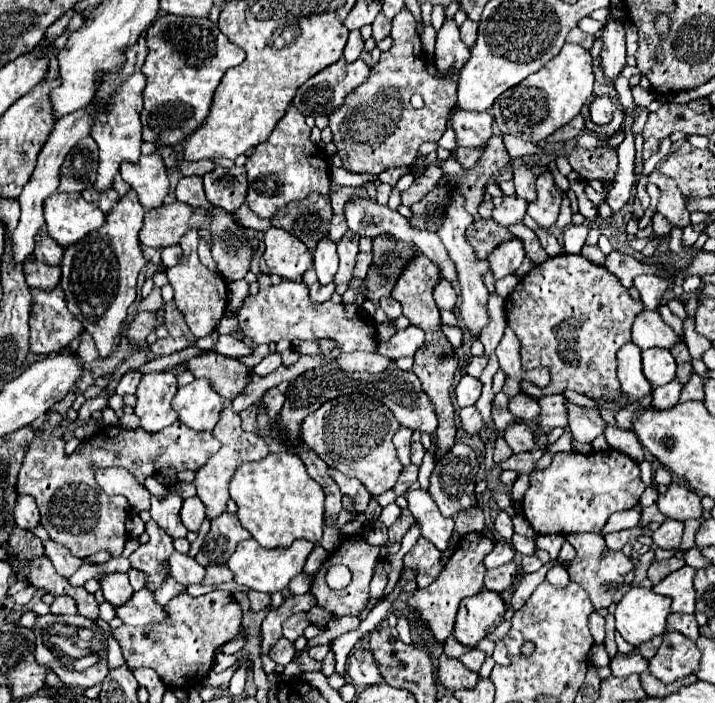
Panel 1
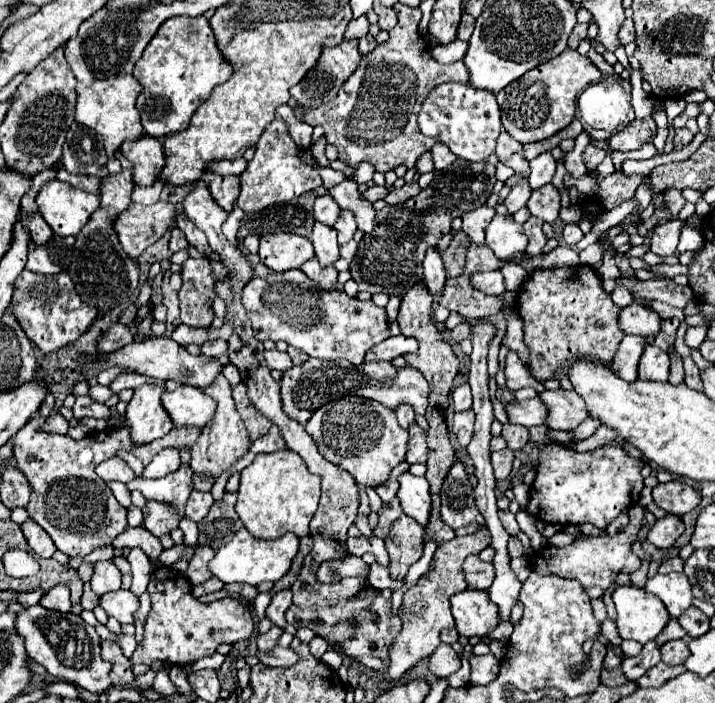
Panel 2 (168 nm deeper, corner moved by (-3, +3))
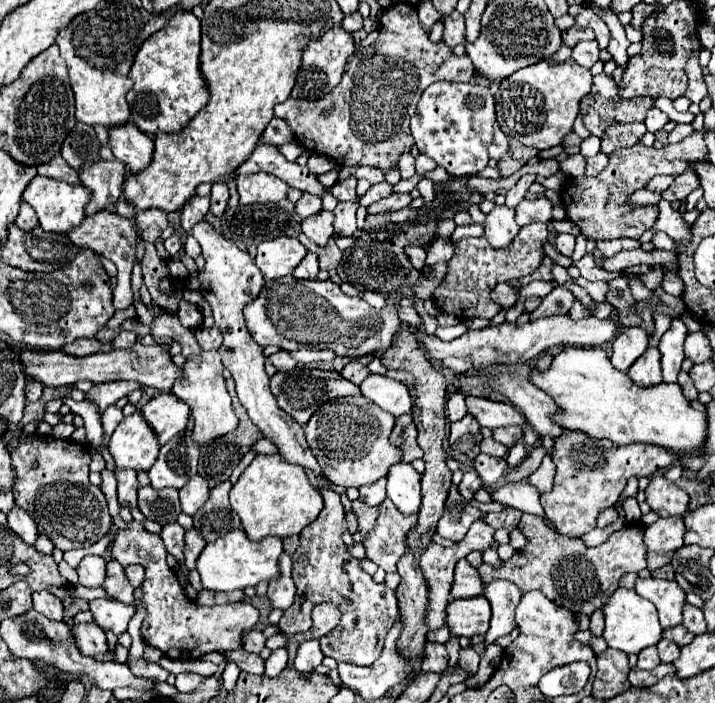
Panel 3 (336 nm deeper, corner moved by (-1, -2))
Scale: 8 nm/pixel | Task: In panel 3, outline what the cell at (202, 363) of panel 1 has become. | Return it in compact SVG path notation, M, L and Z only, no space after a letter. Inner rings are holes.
M135 343L129 349L121 351L109 351L109 353L95 353L87 357L71 357L63 351L35 351L35 349L23 349L19 353L19 361L25 369L25 375L29 379L35 379L47 387L61 387L71 385L81 379L91 383L107 383L107 381L119 381L119 379L133 379L139 381L145 387L153 387L159 391L169 393L173 383L177 381L179 367L173 365L171 355L167 355L159 345L141 345Z

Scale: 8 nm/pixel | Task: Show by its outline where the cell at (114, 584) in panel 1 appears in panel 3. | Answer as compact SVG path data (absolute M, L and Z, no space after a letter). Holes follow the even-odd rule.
M87 555L81 559L81 563L77 565L77 575L79 575L79 583L87 585L87 587L97 587L103 583L105 579L105 561L103 557L95 557L95 555Z

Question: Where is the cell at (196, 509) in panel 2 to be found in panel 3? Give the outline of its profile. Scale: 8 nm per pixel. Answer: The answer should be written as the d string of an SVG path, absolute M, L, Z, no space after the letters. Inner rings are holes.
M193 475L181 489L179 489L179 495L181 495L181 507L187 515L195 515L197 509L201 509L205 505L205 501L209 499L209 487L205 483L203 477L199 475Z

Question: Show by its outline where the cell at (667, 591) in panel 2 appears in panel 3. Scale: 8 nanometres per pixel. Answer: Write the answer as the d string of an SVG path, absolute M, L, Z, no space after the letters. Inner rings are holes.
M655 577L637 579L635 591L657 607L663 629L681 625L683 621L681 607L685 603L685 591L675 581L665 581L665 579L655 579Z

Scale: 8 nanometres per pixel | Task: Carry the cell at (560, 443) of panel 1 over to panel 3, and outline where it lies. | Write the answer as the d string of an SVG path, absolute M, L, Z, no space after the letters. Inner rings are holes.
M479 453L475 459L473 459L473 469L477 471L477 475L481 477L481 481L485 485L493 485L497 483L505 471L507 471L507 461L501 457L491 457L491 455L485 455L485 453Z

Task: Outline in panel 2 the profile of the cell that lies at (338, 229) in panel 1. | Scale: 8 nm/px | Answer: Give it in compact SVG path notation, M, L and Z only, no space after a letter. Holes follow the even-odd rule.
M319 196L315 200L313 216L315 216L317 222L327 224L327 226L333 226L337 222L339 214L341 214L341 208L339 208L339 204L331 196Z

